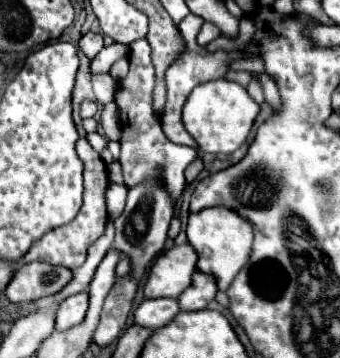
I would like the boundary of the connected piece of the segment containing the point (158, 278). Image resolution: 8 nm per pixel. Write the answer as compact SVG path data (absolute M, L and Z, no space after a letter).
M189 244L161 252L149 270L145 298L177 298L191 284L195 262L197 254Z

